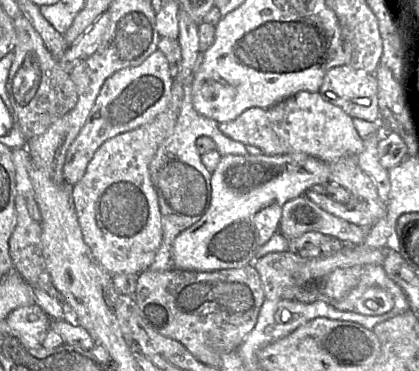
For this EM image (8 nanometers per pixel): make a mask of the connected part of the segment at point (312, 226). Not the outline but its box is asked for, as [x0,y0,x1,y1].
[278,194,370,245]

